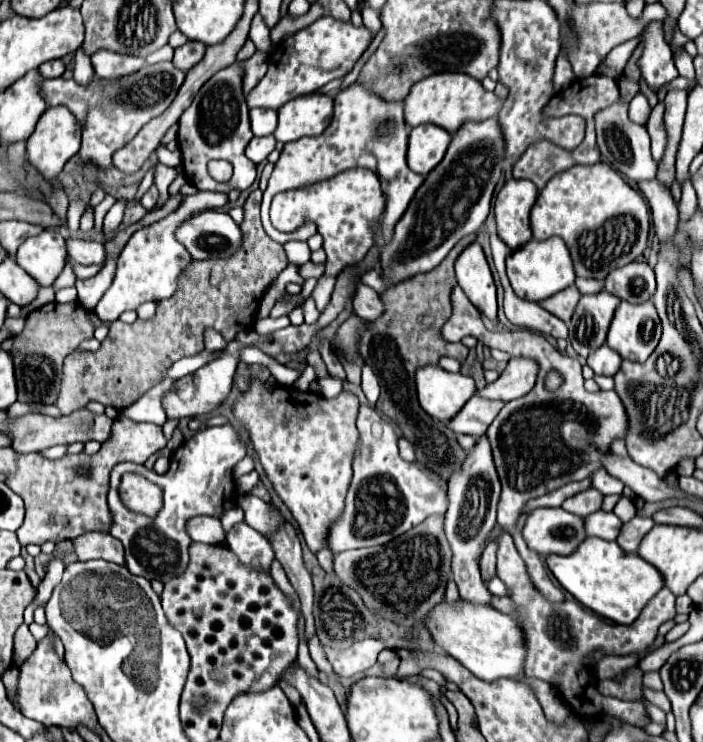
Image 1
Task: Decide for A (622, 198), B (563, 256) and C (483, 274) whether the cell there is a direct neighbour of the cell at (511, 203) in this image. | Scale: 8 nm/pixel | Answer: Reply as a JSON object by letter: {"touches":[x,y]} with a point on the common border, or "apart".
{"A":{"touches":[530,213]},"B":{"touches":[523,245]},"C":"apart"}

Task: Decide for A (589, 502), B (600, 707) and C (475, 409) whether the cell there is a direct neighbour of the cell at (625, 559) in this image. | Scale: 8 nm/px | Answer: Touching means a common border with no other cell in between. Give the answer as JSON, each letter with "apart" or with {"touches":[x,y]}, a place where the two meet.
{"A":"apart","B":{"touches":[611,620]},"C":"apart"}

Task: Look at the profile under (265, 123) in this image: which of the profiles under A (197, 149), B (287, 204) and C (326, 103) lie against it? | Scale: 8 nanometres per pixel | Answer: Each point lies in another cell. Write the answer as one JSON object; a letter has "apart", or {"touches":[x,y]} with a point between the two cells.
{"A":{"touches":[250,123]},"B":"apart","C":{"touches":[277,123]}}

